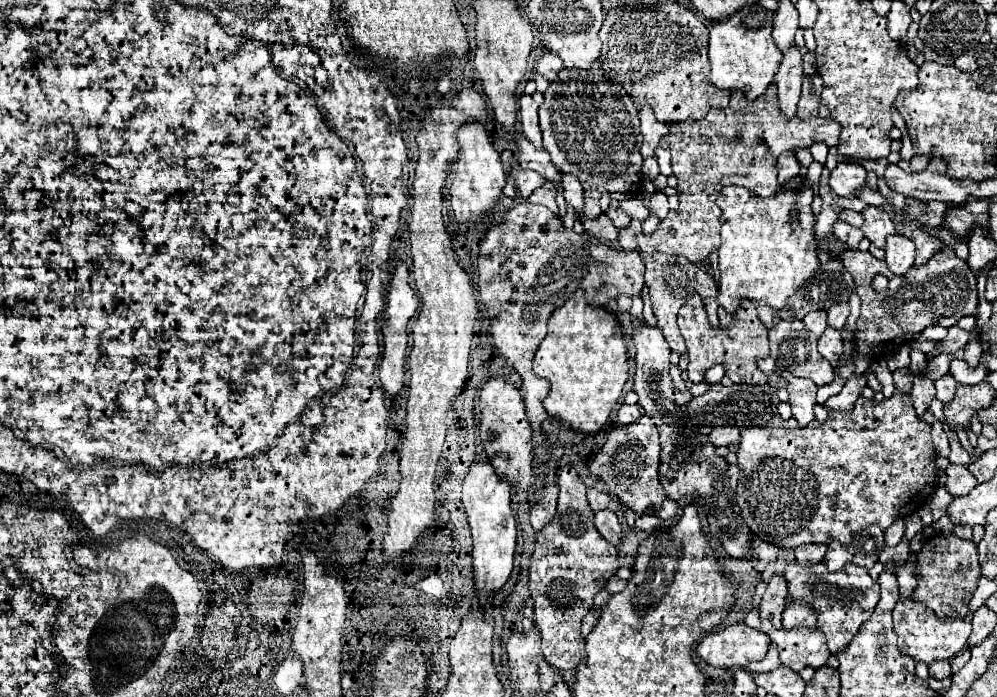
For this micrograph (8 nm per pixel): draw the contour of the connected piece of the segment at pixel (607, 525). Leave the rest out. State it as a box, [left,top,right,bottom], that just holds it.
[595,509,621,545]

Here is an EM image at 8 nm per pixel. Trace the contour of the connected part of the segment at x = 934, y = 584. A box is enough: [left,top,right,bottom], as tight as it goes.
[913,533,981,619]

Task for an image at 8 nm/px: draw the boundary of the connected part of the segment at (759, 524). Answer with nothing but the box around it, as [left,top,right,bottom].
[737,391,937,549]

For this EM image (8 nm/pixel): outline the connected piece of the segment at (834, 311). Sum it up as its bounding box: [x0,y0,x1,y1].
[827,303,849,329]

